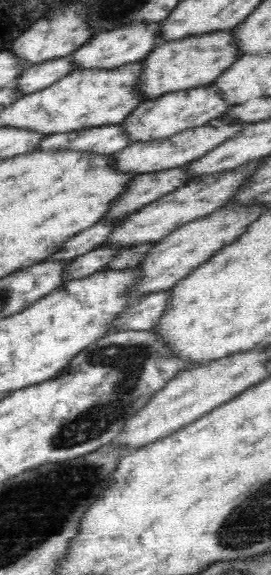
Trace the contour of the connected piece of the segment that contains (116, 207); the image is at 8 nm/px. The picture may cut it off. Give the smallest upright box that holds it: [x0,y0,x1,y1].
[102,166,188,220]

